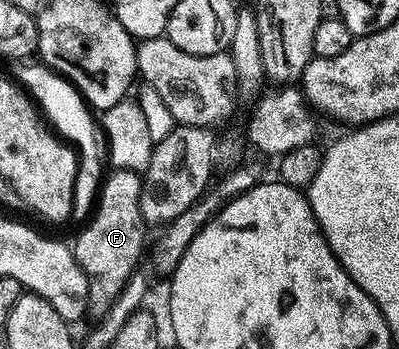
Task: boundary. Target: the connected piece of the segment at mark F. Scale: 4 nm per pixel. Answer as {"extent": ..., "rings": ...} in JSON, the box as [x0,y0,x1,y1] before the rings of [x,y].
{"extent":[73,171,147,309],"rings":[[[111,171],[101,185],[96,207],[86,224],[90,225],[79,234],[78,241],[73,241],[76,262],[88,278],[91,309],[109,308],[120,290],[124,290],[130,275],[139,267],[138,259],[142,256],[142,243],[146,240],[147,231],[140,208],[142,181],[143,177],[137,171]]]}

